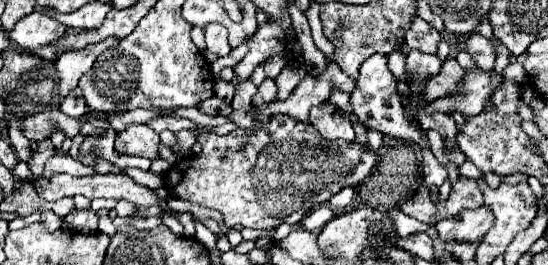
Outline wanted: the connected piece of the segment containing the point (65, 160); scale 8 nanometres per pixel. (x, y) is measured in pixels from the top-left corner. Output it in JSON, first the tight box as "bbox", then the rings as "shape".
{"bbox":[43,155,95,177],"shape":[[[55,155],[51,157],[51,161],[47,161],[43,177],[51,177],[55,173],[67,173],[73,177],[85,177],[85,175],[95,175],[93,167],[85,167],[83,163],[79,163],[77,159],[73,159],[71,155]]]}

